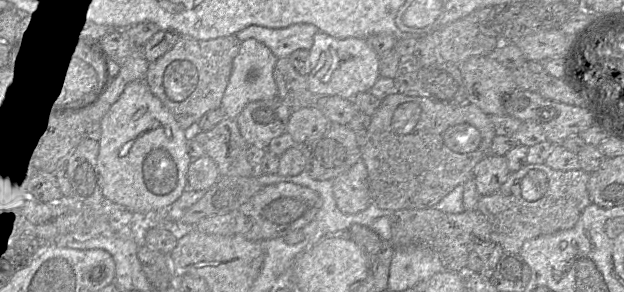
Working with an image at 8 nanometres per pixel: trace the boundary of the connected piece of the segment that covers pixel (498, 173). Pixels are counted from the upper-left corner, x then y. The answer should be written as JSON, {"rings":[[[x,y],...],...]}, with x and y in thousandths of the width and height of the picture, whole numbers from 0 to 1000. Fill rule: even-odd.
{"rings":[[[784,527],[761,568],[758,586],[768,668],[795,658],[811,623],[819,589],[809,534]]]}

